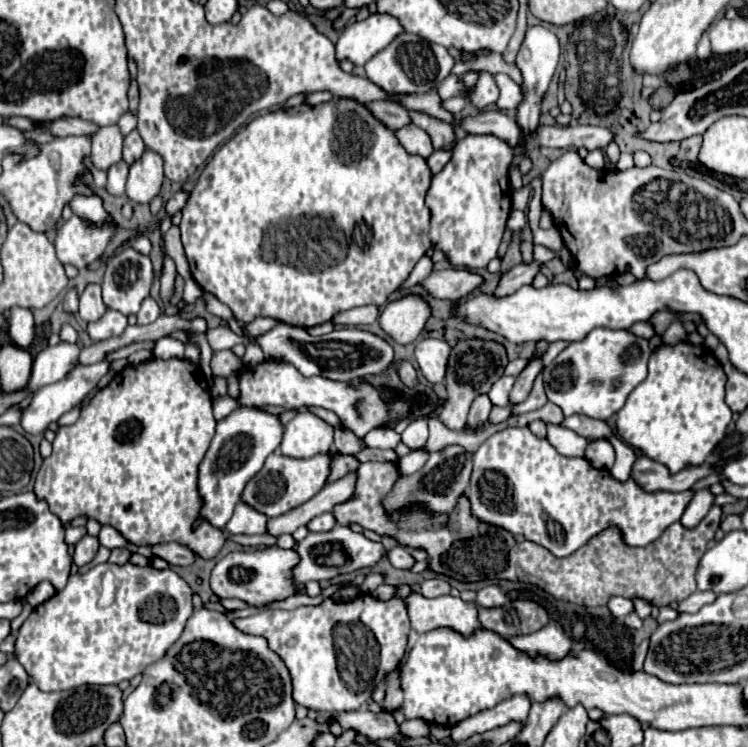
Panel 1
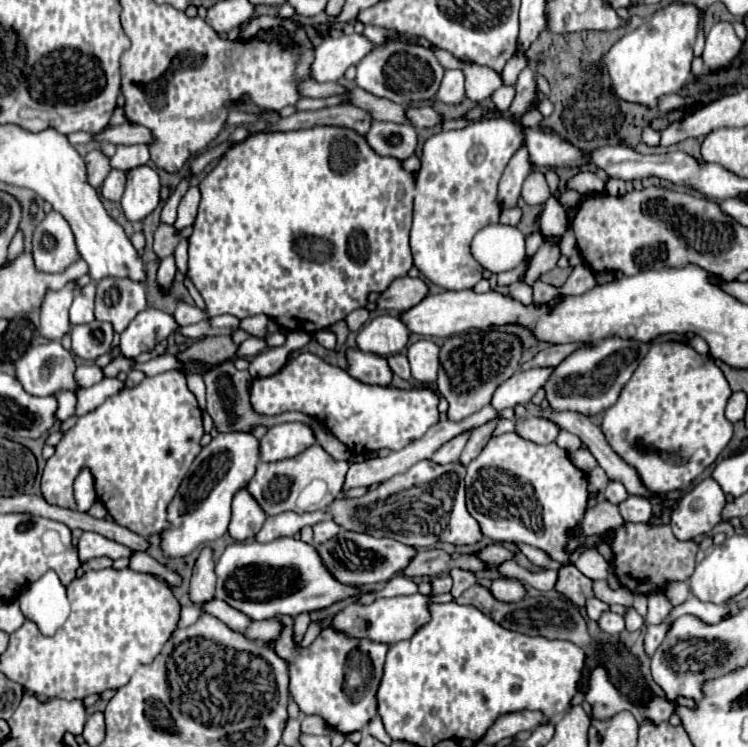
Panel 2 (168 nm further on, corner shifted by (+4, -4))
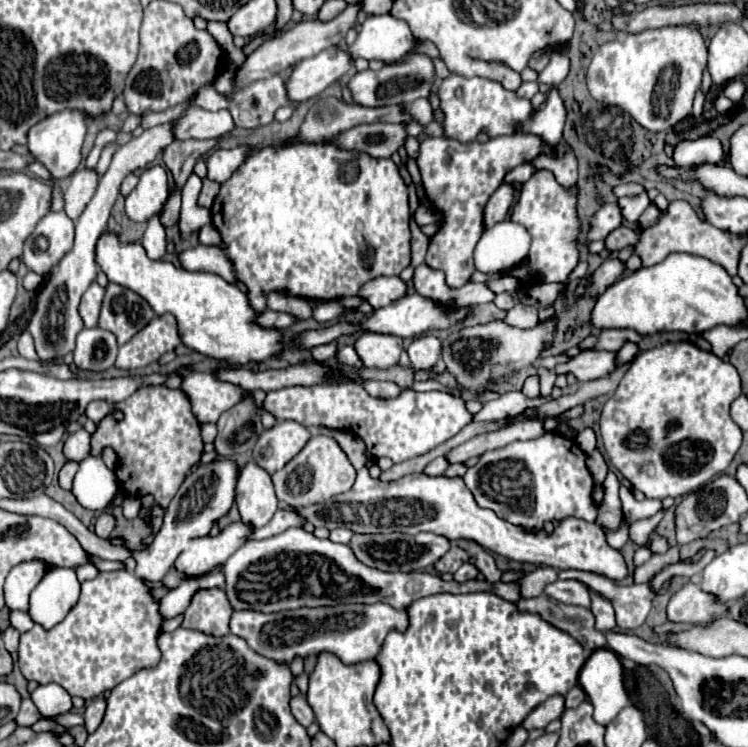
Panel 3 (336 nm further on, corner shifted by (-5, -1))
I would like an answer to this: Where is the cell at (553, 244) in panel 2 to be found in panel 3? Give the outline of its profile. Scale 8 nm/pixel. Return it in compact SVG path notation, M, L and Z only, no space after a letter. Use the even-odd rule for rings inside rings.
M617 202L601 206L591 218L589 218L589 230L587 230L587 242L593 240L603 240L611 230L619 228L623 222L621 210Z

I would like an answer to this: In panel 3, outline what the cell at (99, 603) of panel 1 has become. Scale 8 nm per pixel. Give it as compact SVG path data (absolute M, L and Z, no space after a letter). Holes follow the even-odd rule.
M117 570L117 572L99 572L97 578L89 582L81 582L81 598L77 606L59 622L53 630L45 630L43 626L35 624L29 632L21 634L19 644L19 670L27 680L35 680L39 684L55 682L63 686L71 696L81 696L83 700L93 700L103 696L105 690L111 690L129 674L137 670L157 666L161 660L161 650L157 640L161 636L161 626L165 618L159 612L159 600L153 598L151 586L137 578L133 572Z

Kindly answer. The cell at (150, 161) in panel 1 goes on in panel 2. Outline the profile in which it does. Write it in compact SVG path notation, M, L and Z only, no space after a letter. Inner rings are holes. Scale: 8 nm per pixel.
M140 165L128 171L126 191L122 195L122 211L128 221L140 221L160 205L160 179L158 173Z

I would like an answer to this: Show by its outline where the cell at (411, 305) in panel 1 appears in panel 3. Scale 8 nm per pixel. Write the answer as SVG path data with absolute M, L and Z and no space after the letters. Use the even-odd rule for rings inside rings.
M363 332L355 342L355 350L365 368L389 368L397 364L403 350L403 340L393 334Z

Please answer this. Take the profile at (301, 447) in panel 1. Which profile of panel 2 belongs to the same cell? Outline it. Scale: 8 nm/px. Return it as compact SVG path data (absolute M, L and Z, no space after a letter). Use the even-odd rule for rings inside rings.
M282 423L266 431L260 439L260 461L272 463L288 457L296 457L310 445L314 445L314 433L304 423Z

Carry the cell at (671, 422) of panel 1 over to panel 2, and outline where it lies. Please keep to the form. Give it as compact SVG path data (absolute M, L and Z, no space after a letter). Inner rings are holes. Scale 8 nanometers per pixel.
M658 341L650 345L632 379L622 387L618 401L604 411L602 433L614 453L638 471L650 493L680 491L702 475L732 439L732 423L724 417L730 395L732 389L710 355L700 355L684 343Z

